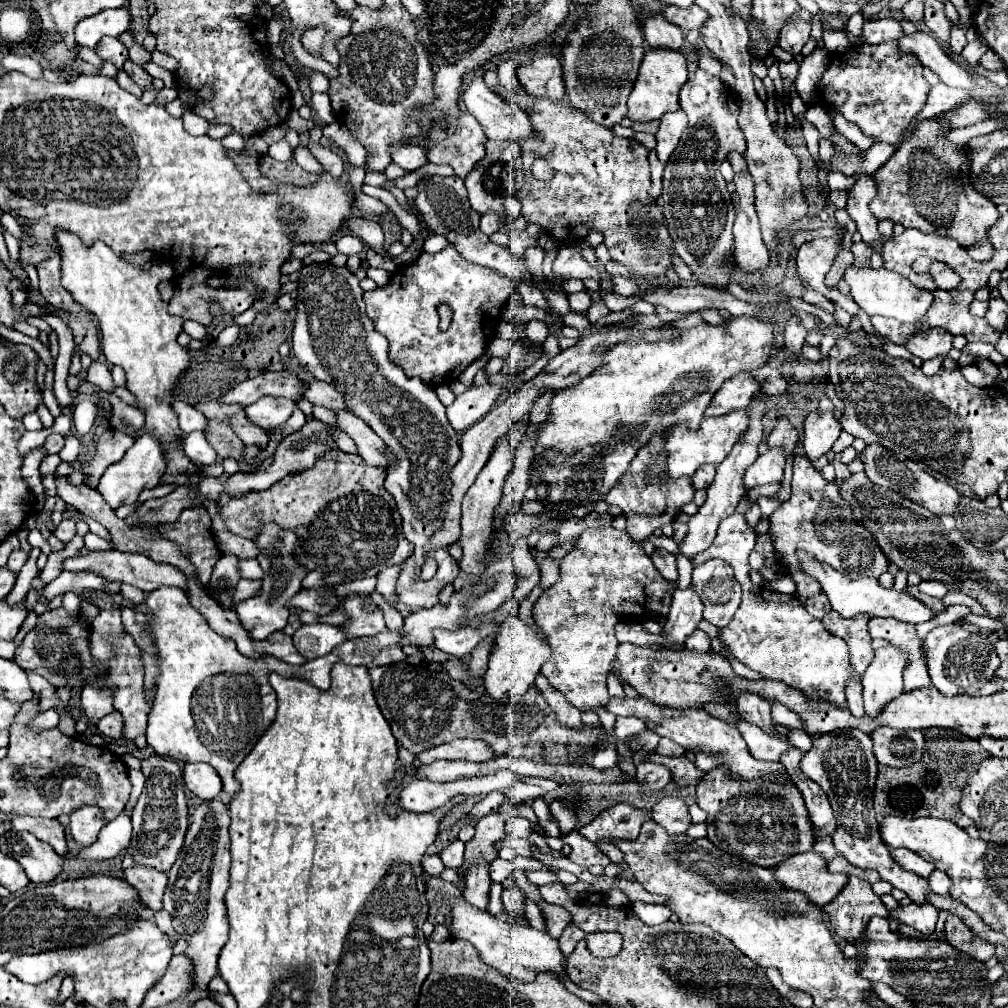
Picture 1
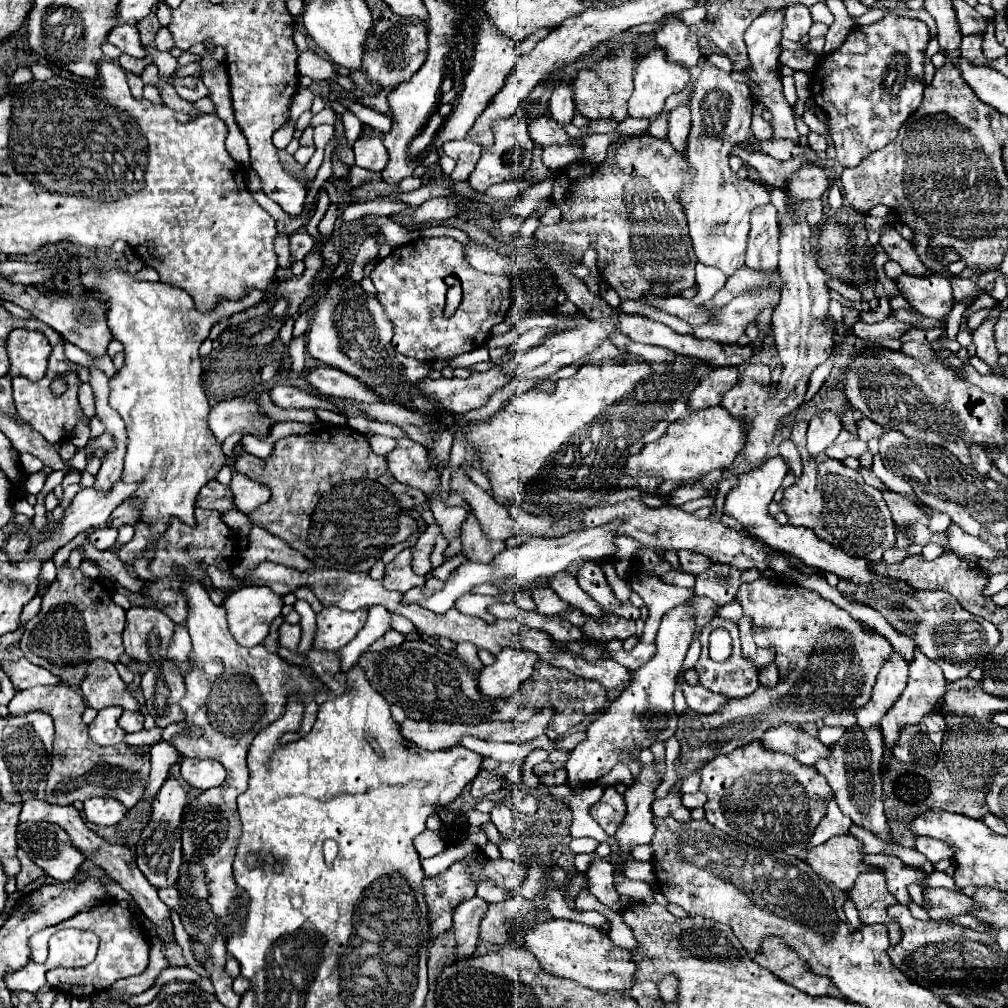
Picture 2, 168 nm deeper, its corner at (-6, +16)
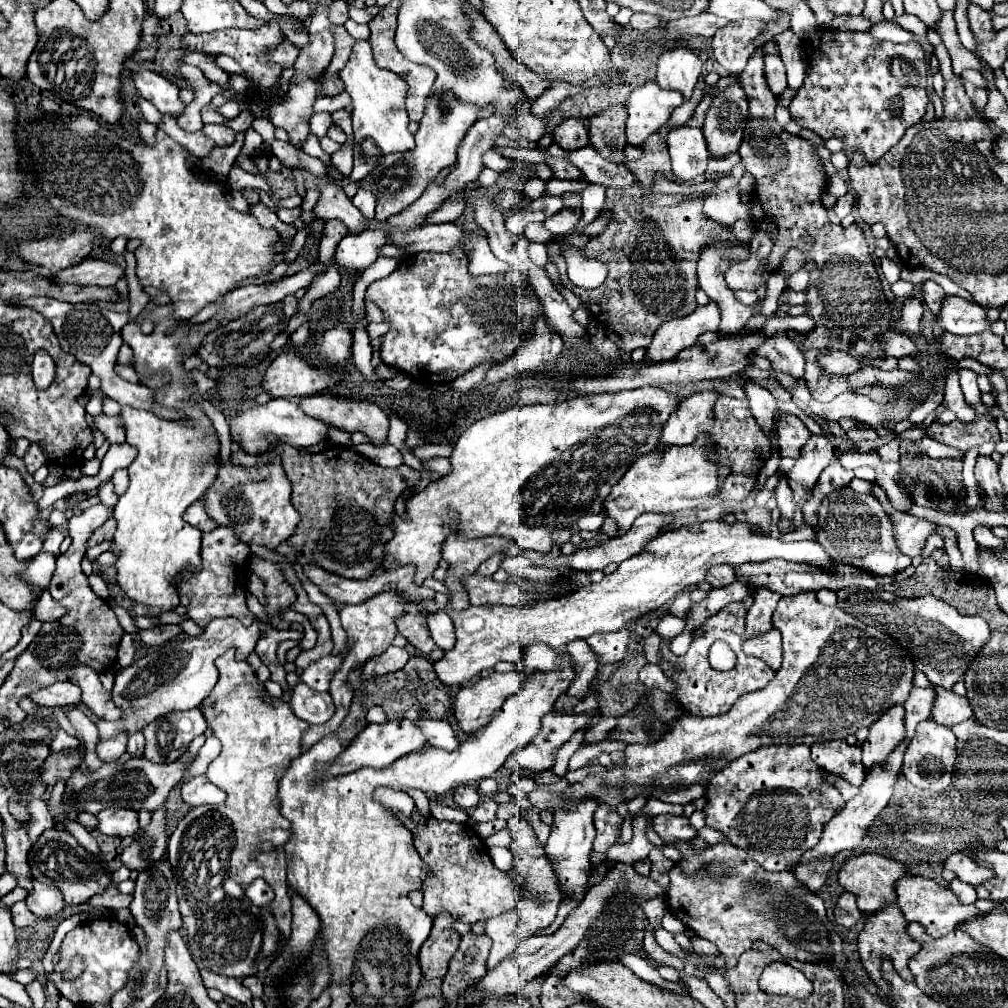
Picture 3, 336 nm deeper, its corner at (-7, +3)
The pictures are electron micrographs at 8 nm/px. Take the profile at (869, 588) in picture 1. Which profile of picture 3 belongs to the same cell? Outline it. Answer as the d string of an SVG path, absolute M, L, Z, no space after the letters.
M697 521L659 535L649 543L647 553L623 561L613 573L605 575L601 583L591 583L561 599L537 601L529 607L469 607L459 613L447 607L447 613L455 623L457 643L445 653L441 661L433 663L433 669L443 685L463 685L483 669L495 667L495 663L499 661L521 665L523 649L531 643L545 643L551 645L555 651L561 651L569 641L587 639L595 633L625 629L631 619L659 609L663 603L673 601L691 585L701 583L711 565L735 567L741 563L763 563L775 557L811 563L823 569L831 567L831 557L817 541L785 542L773 537L757 537L751 533L749 523L727 525L717 521Z

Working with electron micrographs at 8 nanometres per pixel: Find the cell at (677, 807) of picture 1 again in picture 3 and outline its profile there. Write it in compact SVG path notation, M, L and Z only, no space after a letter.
M657 815L653 821L653 829L663 839L665 845L673 845L675 841L691 841L697 837L697 829L691 827L687 817Z

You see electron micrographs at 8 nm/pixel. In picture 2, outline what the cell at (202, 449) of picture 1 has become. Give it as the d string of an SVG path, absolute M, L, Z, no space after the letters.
M232 398L212 408L208 416L208 428L212 430L212 434L216 436L220 444L230 434L240 432L240 430L262 440L270 434L270 422L260 416L254 402L244 400L244 398Z

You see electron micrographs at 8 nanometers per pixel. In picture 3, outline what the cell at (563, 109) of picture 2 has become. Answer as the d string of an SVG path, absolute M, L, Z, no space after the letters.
M563 119L561 125L553 129L555 143L565 151L581 149L583 145L589 145L589 135L585 129L585 123L581 119Z

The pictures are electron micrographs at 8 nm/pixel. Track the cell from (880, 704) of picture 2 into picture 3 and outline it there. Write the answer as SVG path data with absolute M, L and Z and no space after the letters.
M901 705L891 707L875 725L869 727L869 737L863 747L863 767L871 771L873 767L883 767L889 753L893 753L905 739L905 709Z

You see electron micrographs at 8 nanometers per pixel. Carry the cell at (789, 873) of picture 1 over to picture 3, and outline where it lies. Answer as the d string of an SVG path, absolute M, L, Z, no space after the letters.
M863 853L863 855L851 857L841 867L839 883L845 891L851 891L851 893L857 895L857 907L863 913L875 913L875 911L883 909L883 905L897 901L895 883L897 883L897 879L909 877L909 875L913 875L911 867L907 867L907 865L895 861L895 859L889 859L889 857L883 857L883 855L877 855L877 853Z

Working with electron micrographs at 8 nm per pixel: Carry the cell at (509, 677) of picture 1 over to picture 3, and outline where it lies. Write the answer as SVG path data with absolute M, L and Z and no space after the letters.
M517 671L501 677L479 679L471 687L461 687L453 701L453 715L463 733L473 733L485 725L505 699L521 689L523 675Z

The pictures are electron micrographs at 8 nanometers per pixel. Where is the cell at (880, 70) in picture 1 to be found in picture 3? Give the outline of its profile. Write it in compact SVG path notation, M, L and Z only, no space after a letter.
M817 29L811 37L803 41L807 61L811 71L805 75L803 85L797 89L789 103L789 113L793 121L805 129L815 131L823 139L839 137L845 141L845 151L863 151L865 159L873 165L877 163L897 141L903 133L921 121L927 111L929 95L923 87L911 87L911 71L917 71L919 77L927 75L927 61L925 53L919 43L891 43L879 41L869 33L833 33L831 29Z

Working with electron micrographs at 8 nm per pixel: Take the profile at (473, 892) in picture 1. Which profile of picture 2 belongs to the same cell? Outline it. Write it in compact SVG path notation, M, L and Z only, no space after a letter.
M474 896L454 910L454 930L456 930L456 956L466 958L472 956L478 942L480 920L488 912L488 902L480 896Z

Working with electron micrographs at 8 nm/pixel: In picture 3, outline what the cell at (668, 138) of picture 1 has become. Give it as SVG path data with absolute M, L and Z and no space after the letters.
M681 127L671 131L667 147L671 155L671 169L679 179L693 181L705 173L711 155L699 127Z

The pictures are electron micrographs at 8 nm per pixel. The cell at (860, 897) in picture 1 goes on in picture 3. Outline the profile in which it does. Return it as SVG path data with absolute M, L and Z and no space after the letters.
M897 903L887 905L885 909L881 909L877 913L871 913L869 919L867 919L867 923L865 923L865 927L863 927L863 931L859 933L859 939L857 941L859 941L857 945L859 945L859 955L861 955L863 967L867 969L871 981L885 995L891 991L891 983L887 979L883 979L883 973L881 973L881 963L885 959L891 959L893 961L893 967L899 973L899 977L903 977L905 981L913 981L915 979L913 973L909 971L907 963L909 963L909 959L913 955L919 953L919 941L915 941L915 939L909 937L909 933L907 933L907 921L905 921L905 917L903 917L903 913L901 913L901 909L899 909Z

